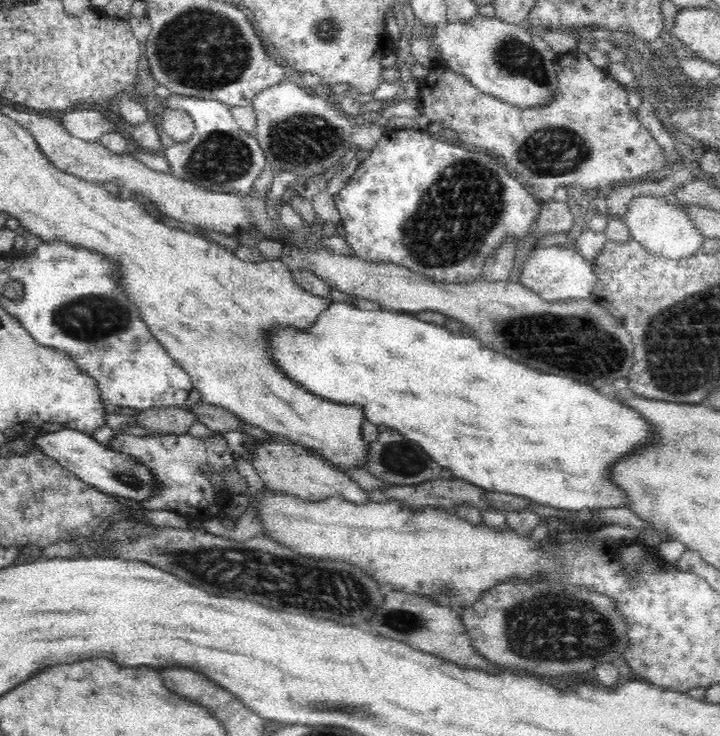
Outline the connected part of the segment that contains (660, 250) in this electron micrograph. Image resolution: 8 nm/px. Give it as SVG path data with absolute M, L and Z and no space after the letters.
M634 197L628 205L628 212L623 217L631 238L636 240L648 253L671 260L681 260L695 256L704 244L704 235L692 227L690 219L683 210L667 204L663 197Z

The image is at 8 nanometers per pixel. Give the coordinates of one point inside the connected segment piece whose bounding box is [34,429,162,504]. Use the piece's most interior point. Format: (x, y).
(112, 472)

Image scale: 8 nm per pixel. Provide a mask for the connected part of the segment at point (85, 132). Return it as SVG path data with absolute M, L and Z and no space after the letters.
M83 107L69 110L60 121L72 136L85 141L103 140L107 132L115 129L114 118Z

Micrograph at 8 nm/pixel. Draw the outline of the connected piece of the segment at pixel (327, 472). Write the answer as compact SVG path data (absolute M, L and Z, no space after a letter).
M277 435L278 440L260 442L252 456L252 464L265 484L264 488L274 494L294 496L306 503L318 503L338 496L352 504L366 505L371 502L368 491L342 471L328 467L321 459L304 451L300 445L290 443L286 437Z

